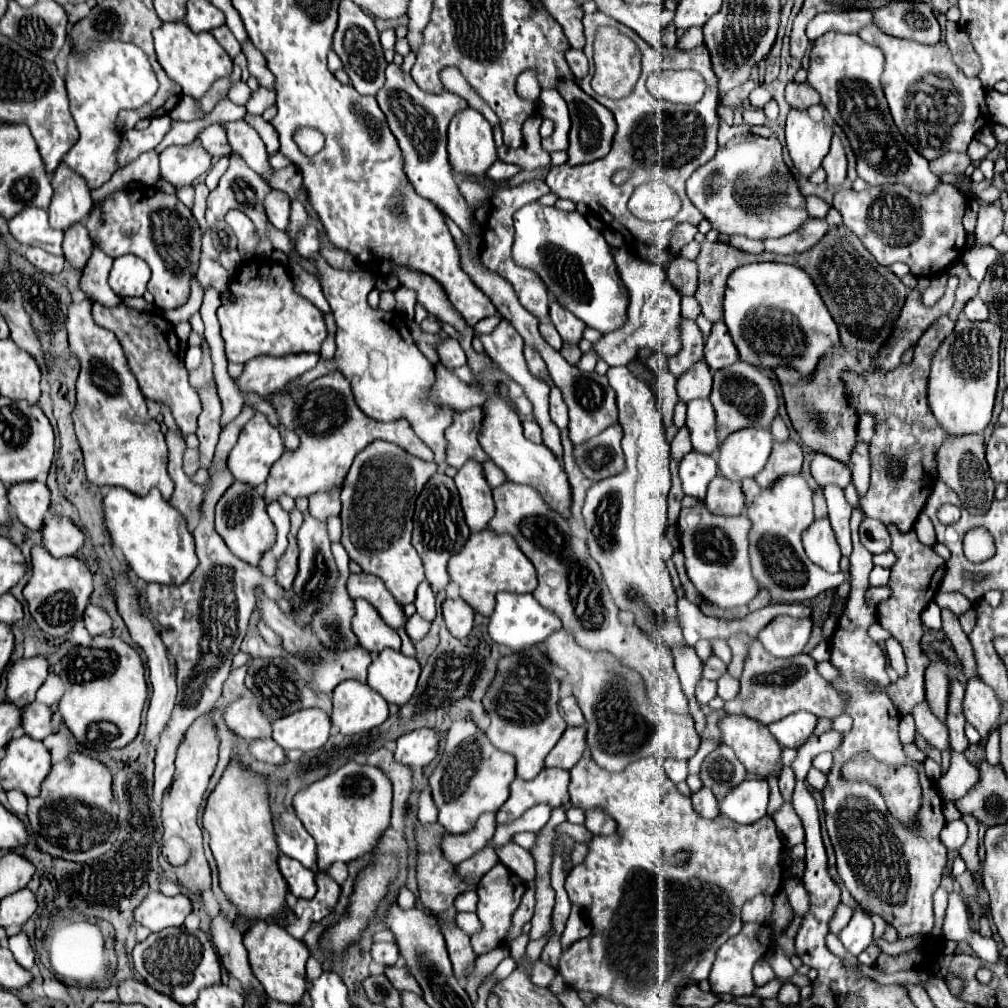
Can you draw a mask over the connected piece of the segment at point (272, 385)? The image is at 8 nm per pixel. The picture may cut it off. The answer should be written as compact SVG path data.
M290 354L290 356L260 356L244 364L244 372L236 378L240 390L268 396L282 390L290 380L300 378L316 366L316 354Z

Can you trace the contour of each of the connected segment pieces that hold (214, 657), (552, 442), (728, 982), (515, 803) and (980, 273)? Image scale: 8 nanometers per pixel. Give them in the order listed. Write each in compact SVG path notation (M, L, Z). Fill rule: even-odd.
M224 470L220 476L214 478L212 488L204 496L202 504L202 522L194 530L196 540L196 554L198 566L190 574L188 582L180 586L164 586L164 584L148 584L144 592L144 602L150 610L150 616L158 622L162 642L170 656L176 662L176 682L178 682L178 698L172 718L168 722L166 732L156 748L156 770L154 770L154 800L160 804L164 792L168 790L174 774L174 758L178 742L184 738L190 724L210 712L222 694L222 684L232 670L232 658L240 648L240 642L246 636L248 620L254 606L252 588L261 587L270 599L278 601L286 598L285 590L280 590L274 578L264 577L256 568L238 560L224 540L214 530L214 506L218 498L228 490L234 482L232 474ZM262 578L264 580L262 581ZM283 593L283 597L282 596Z
M552 420L538 422L544 432L544 444L556 454L556 458L562 458L562 444L560 444L560 430L552 424Z
M744 924L740 934L726 940L716 954L716 962L708 976L712 992L722 992L722 994L732 994L732 996L750 996L752 990L756 988L756 984L752 980L752 966L758 958L762 958L770 950L772 944L774 942L772 942L772 934L770 934L770 926Z
M544 768L534 780L528 782L516 778L510 784L510 796L506 804L496 814L496 824L510 824L520 818L528 808L542 802L552 808L563 806L570 799L568 784L570 774L562 768Z
M978 244L978 246L974 246L972 250L966 250L960 260L964 262L964 266L968 266L970 276L980 282L980 280L984 278L984 274L986 274L986 268L988 268L992 262L996 261L996 256L998 256L998 254L996 254L996 250L994 250L992 246L988 246L988 244Z

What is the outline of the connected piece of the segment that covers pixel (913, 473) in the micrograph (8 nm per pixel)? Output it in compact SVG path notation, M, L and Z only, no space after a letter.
M940 316L935 322L918 340L914 360L908 366L898 366L890 372L870 370L862 376L846 372L846 376L842 376L852 392L852 406L858 412L872 412L878 416L878 428L870 440L872 478L860 506L868 518L896 524L900 532L912 530L934 488L934 450L944 442L944 430L936 424L926 404L926 380L930 374L930 360L938 344L954 330L954 322L948 316Z

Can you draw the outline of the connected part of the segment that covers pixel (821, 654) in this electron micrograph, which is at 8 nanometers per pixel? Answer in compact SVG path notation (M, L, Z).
M827 642L819 643L809 655L817 662L828 661L830 659L830 649Z

